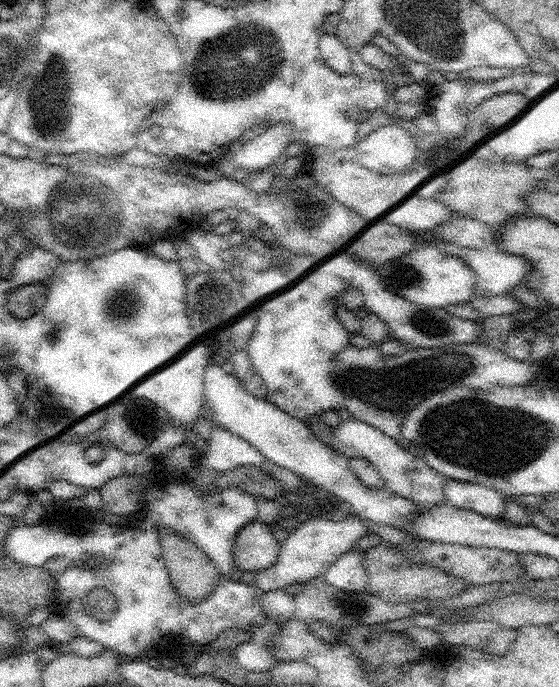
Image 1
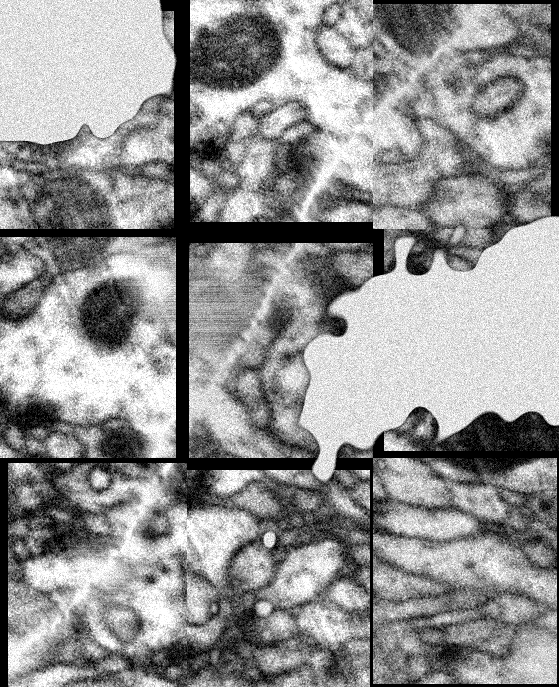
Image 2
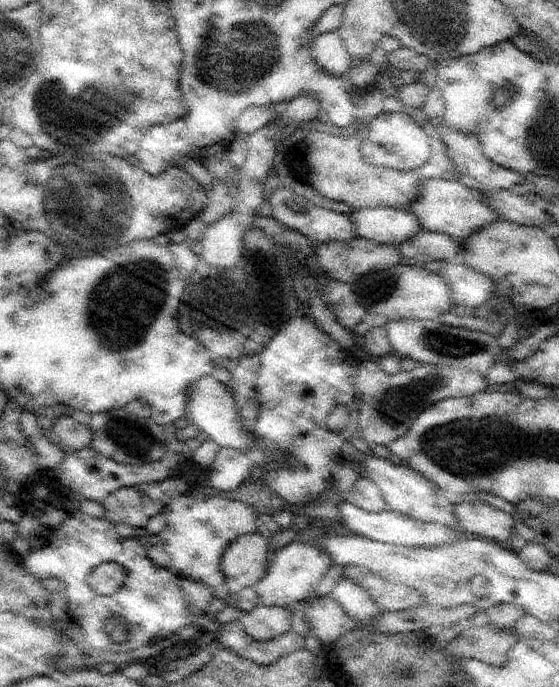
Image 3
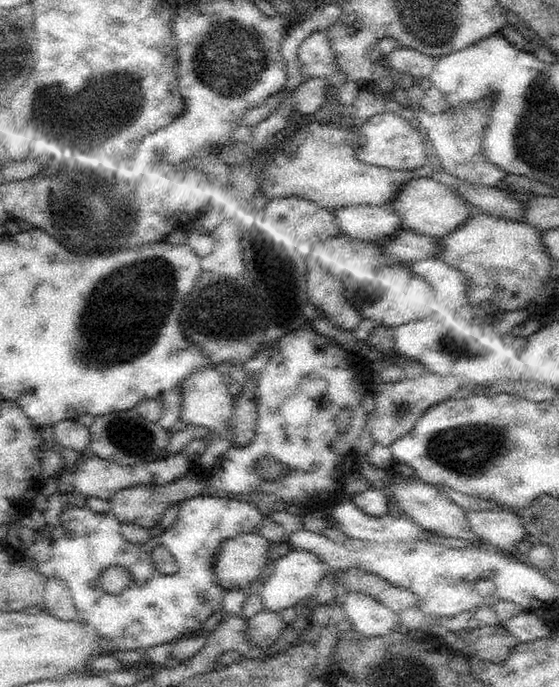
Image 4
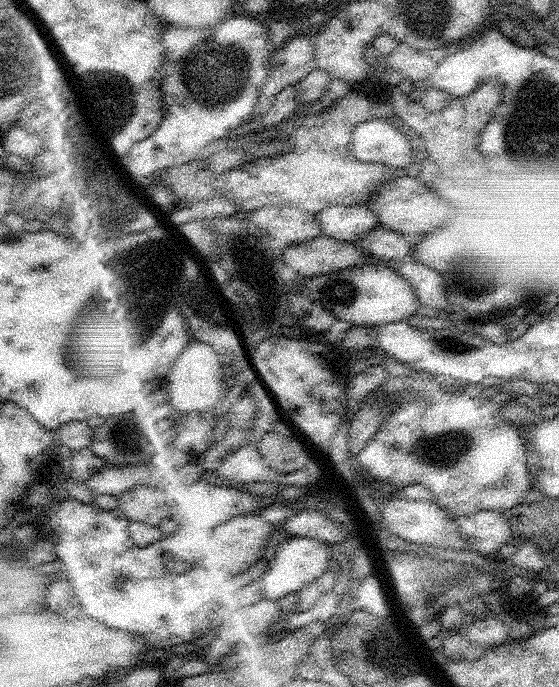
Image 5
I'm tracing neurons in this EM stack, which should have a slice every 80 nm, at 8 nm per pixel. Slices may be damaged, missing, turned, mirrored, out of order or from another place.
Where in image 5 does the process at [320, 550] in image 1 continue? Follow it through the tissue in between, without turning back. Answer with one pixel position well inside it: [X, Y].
[303, 560]

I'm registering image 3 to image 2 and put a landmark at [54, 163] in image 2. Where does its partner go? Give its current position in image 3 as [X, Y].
[71, 147]

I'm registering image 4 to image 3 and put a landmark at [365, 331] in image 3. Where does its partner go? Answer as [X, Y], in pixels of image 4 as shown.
[370, 333]

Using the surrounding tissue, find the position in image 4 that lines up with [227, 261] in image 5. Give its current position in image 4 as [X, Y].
[252, 258]

